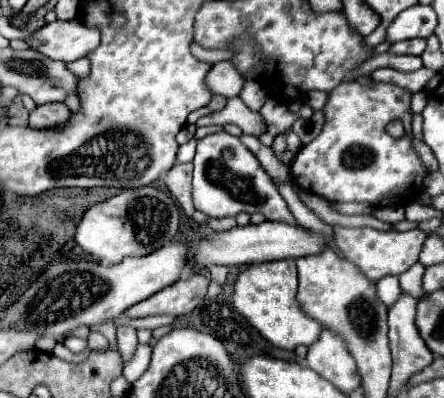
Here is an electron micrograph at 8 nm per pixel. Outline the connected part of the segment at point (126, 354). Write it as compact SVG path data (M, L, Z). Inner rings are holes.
M121 325L117 329L117 343L119 343L119 353L121 353L123 361L129 361L129 357L133 355L133 351L137 347L137 329L133 329L129 325Z

